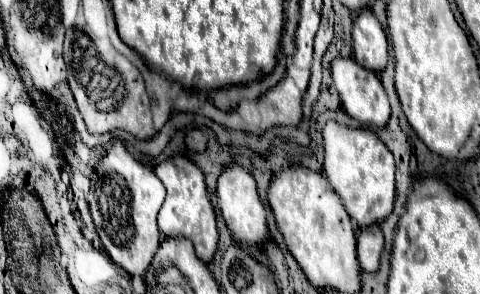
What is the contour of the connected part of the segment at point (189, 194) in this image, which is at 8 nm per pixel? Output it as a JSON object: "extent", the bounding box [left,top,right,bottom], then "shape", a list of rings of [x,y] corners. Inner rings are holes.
{"extent":[154,155,218,263],"shape":[[[174,155],[162,161],[160,165],[156,165],[154,173],[158,175],[158,179],[164,183],[168,191],[166,201],[158,213],[160,231],[166,237],[178,237],[178,235],[188,237],[194,243],[196,255],[204,263],[210,263],[218,243],[218,231],[216,231],[216,217],[210,203],[210,195],[204,183],[204,173],[196,167],[196,163],[192,163],[188,157],[182,157],[182,155]]]}

